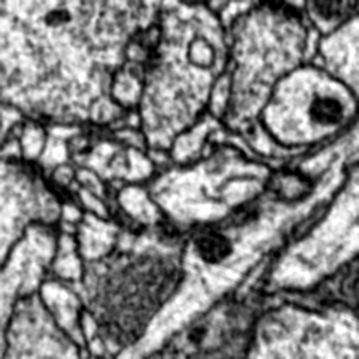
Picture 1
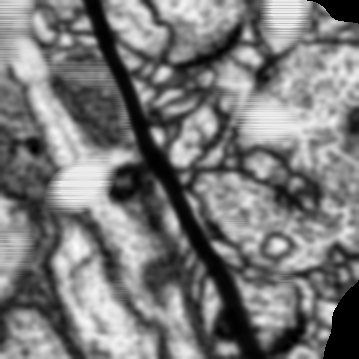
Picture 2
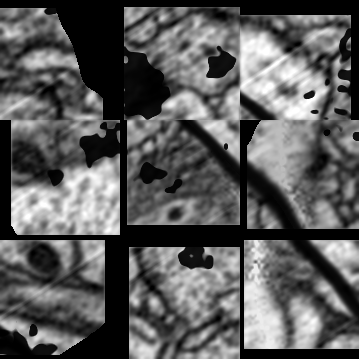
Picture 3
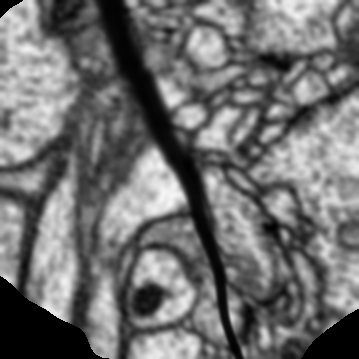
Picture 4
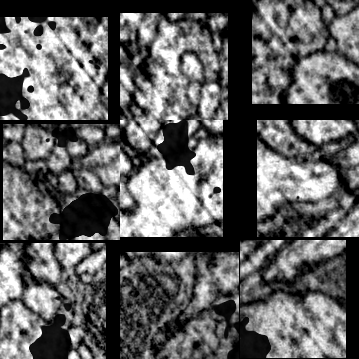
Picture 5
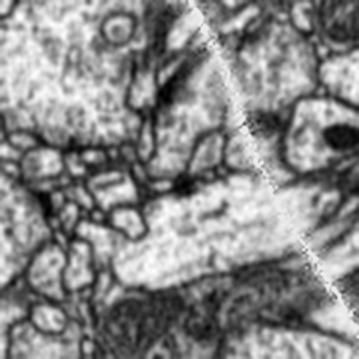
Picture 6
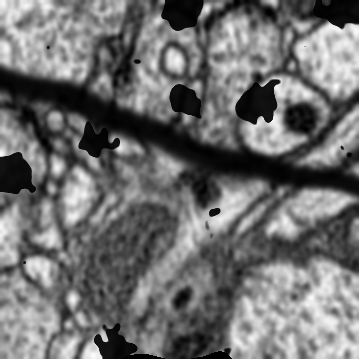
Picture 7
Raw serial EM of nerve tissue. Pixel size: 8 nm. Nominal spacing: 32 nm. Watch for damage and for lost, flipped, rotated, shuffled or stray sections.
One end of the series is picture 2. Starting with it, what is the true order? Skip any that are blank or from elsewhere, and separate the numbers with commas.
2, 1, 7, 5, 4, 3, 6

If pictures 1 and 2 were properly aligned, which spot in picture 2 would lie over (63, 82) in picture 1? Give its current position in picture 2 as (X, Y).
(291, 107)

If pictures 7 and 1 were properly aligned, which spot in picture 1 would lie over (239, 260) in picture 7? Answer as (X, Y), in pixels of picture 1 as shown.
(251, 305)

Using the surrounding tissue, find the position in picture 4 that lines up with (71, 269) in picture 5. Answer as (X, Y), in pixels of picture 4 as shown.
(184, 30)

